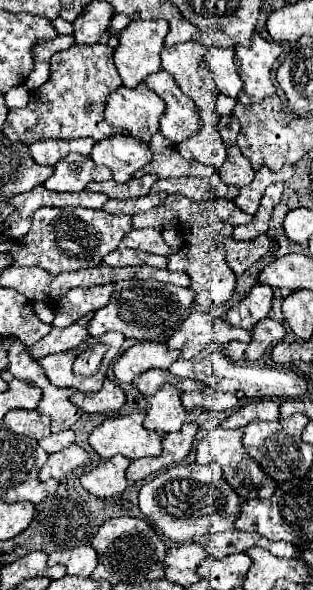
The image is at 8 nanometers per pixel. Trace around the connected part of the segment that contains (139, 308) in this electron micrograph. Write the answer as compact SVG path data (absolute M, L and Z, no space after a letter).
M154 279L118 281L114 293L110 295L108 305L96 311L96 315L88 325L88 331L92 337L102 337L108 331L120 331L124 337L132 337L136 341L166 343L168 337L176 331L176 323L180 325L184 317L190 313L192 303L194 303L192 289L176 287L170 283L158 283Z

